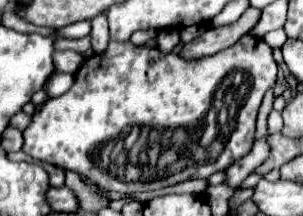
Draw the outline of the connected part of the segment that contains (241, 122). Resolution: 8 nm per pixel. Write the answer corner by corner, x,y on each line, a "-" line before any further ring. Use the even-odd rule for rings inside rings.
251,34
243,36
227,50
197,60
185,60
175,52
165,54
151,46
109,40
105,52
93,54
81,64
69,92
43,102
35,110
31,124
23,130
23,152
35,160
71,170
103,190
117,190
121,194
157,190
195,176
209,178
215,172
227,170
251,150
257,112
265,90
275,84
275,78
277,64
271,48
-
219,88
225,92
229,90
229,96
221,96
225,104
229,102
229,128
215,128
213,136
203,134
201,142
207,162
201,162
201,166
187,166
187,170
179,170
157,182
133,182
127,180
123,172
119,174
117,162
107,150
109,146
105,146
107,142
121,136
129,126
187,128
199,122
205,124
205,116
213,106
211,100

